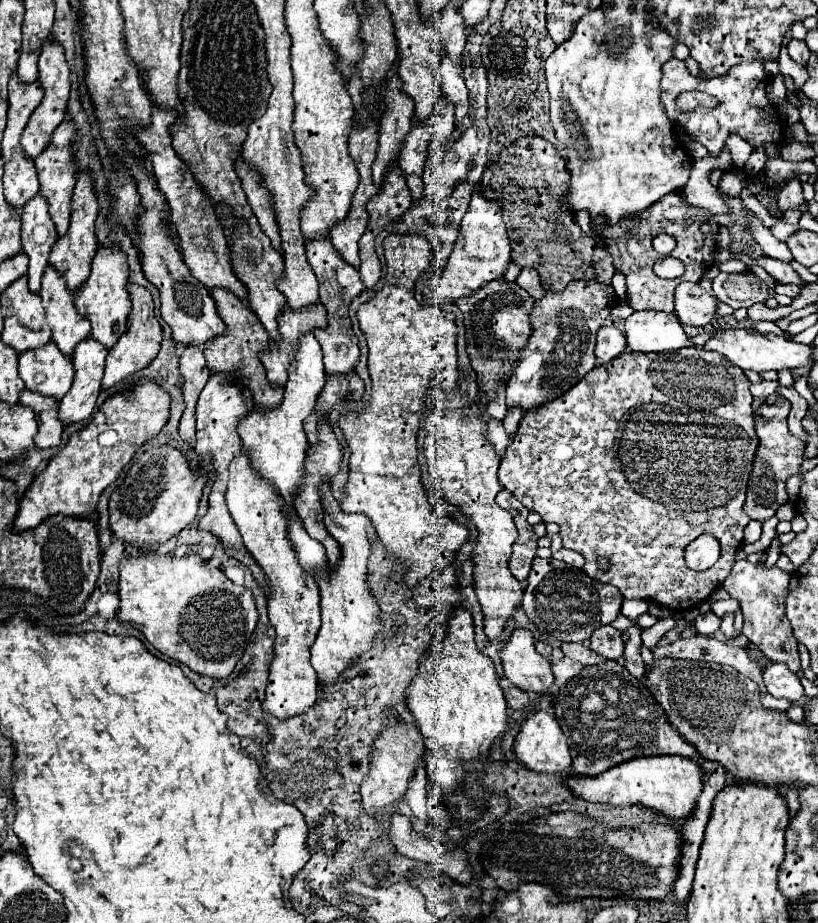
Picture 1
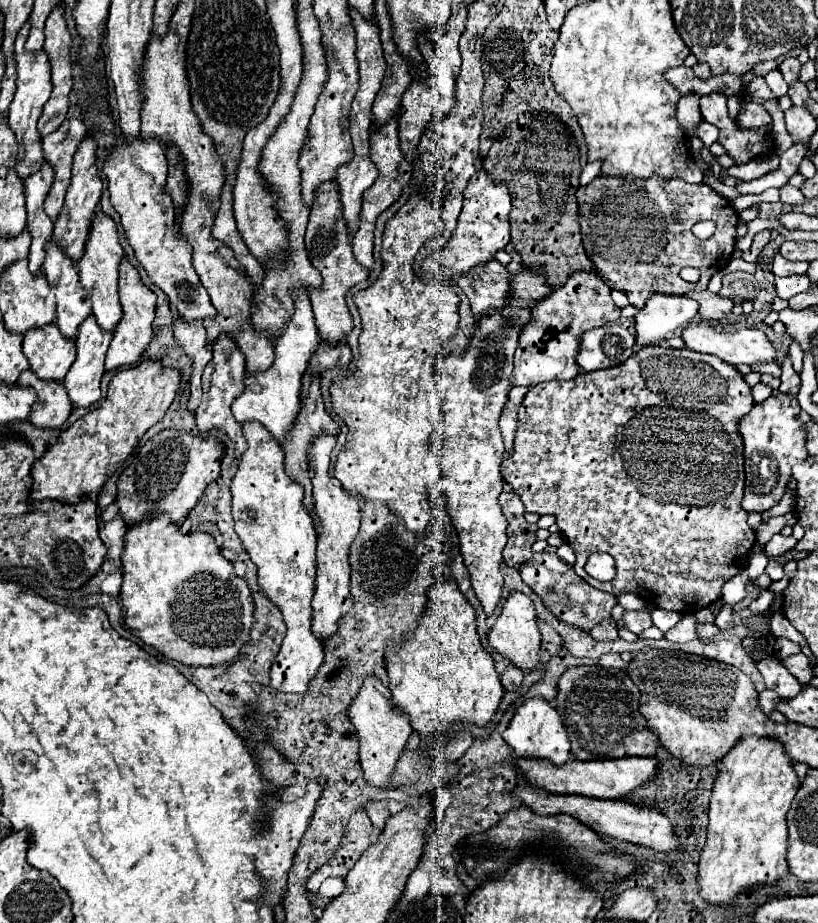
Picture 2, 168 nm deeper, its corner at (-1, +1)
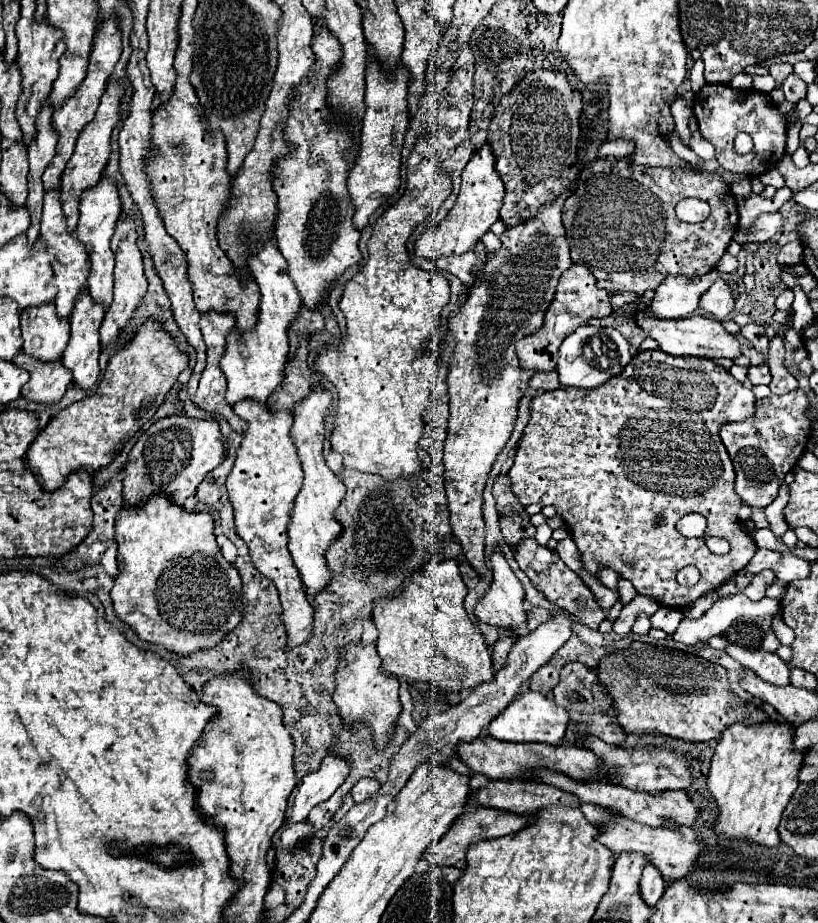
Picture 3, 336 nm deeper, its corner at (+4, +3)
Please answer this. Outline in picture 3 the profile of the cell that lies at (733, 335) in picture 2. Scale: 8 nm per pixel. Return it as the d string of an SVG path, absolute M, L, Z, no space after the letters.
M650 310L634 312L634 322L658 342L658 348L672 356L698 356L698 358L736 358L740 356L740 342L736 336L728 334L718 320L702 314L694 314L682 320L664 320L654 316Z

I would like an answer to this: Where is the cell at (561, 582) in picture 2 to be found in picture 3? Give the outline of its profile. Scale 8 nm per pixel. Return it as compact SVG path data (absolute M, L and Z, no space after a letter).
M526 538L522 540L516 550L514 550L514 558L520 566L520 570L524 570L524 574L530 578L530 582L536 586L536 590L540 590L548 602L556 604L558 608L564 608L568 612L574 614L574 618L582 624L586 624L588 628L598 628L598 624L606 618L604 610L598 606L598 602L594 602L590 588L584 586L582 578L578 578L562 560L560 560L557 552L546 546L540 546L534 538Z

